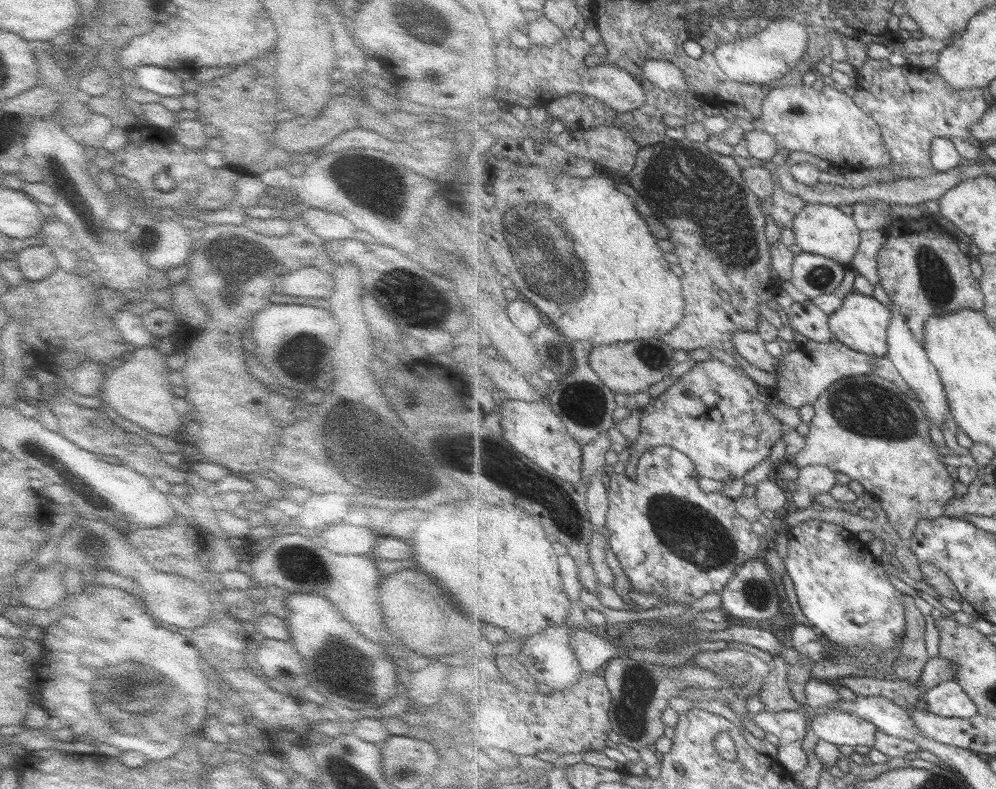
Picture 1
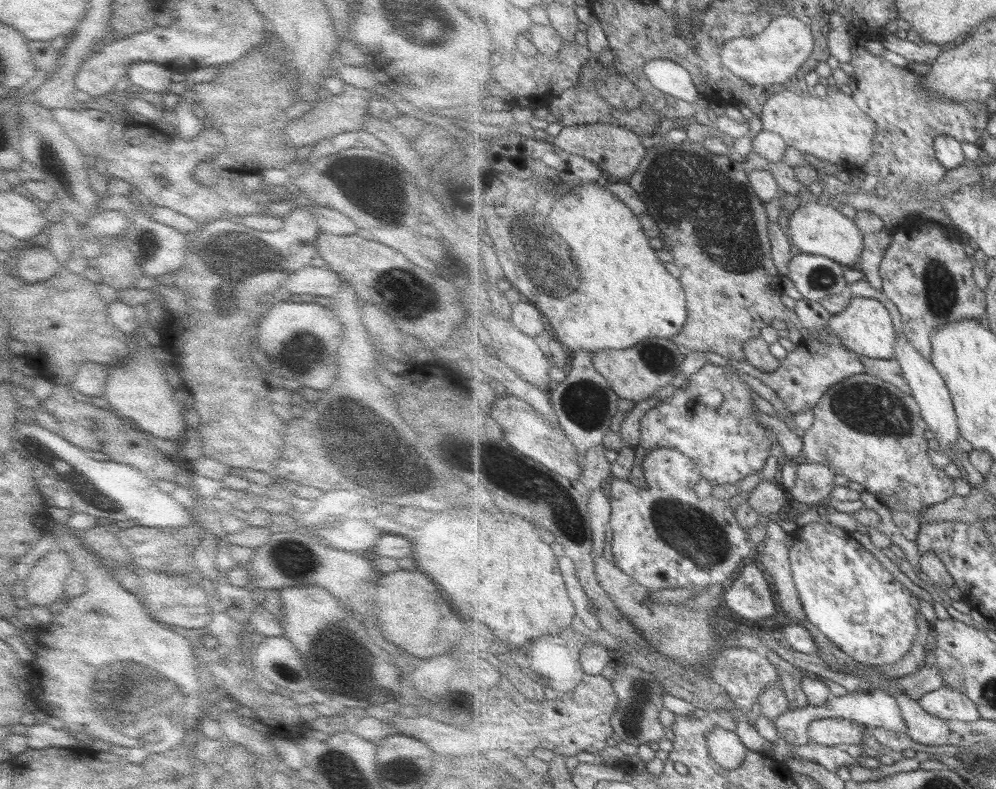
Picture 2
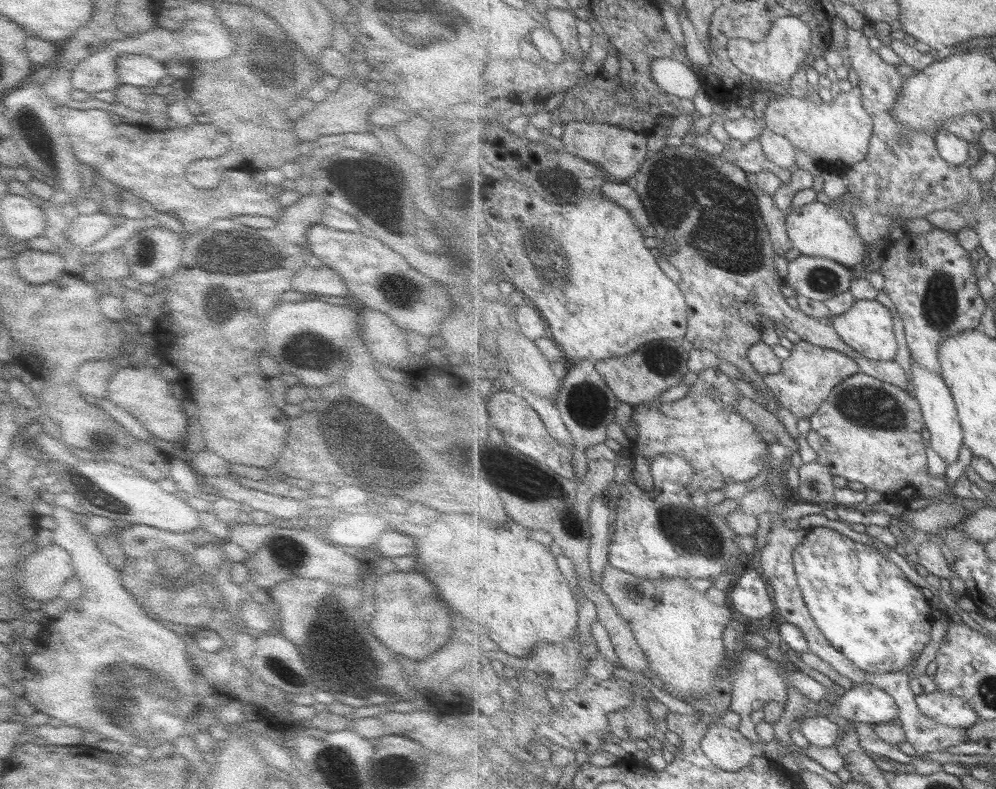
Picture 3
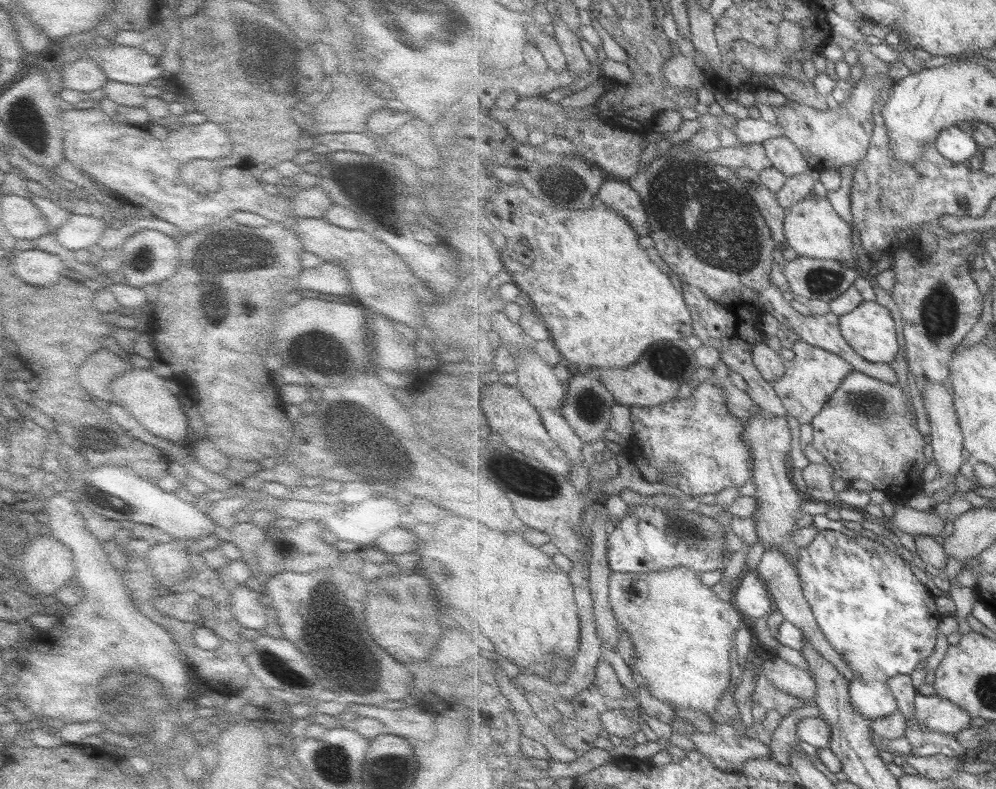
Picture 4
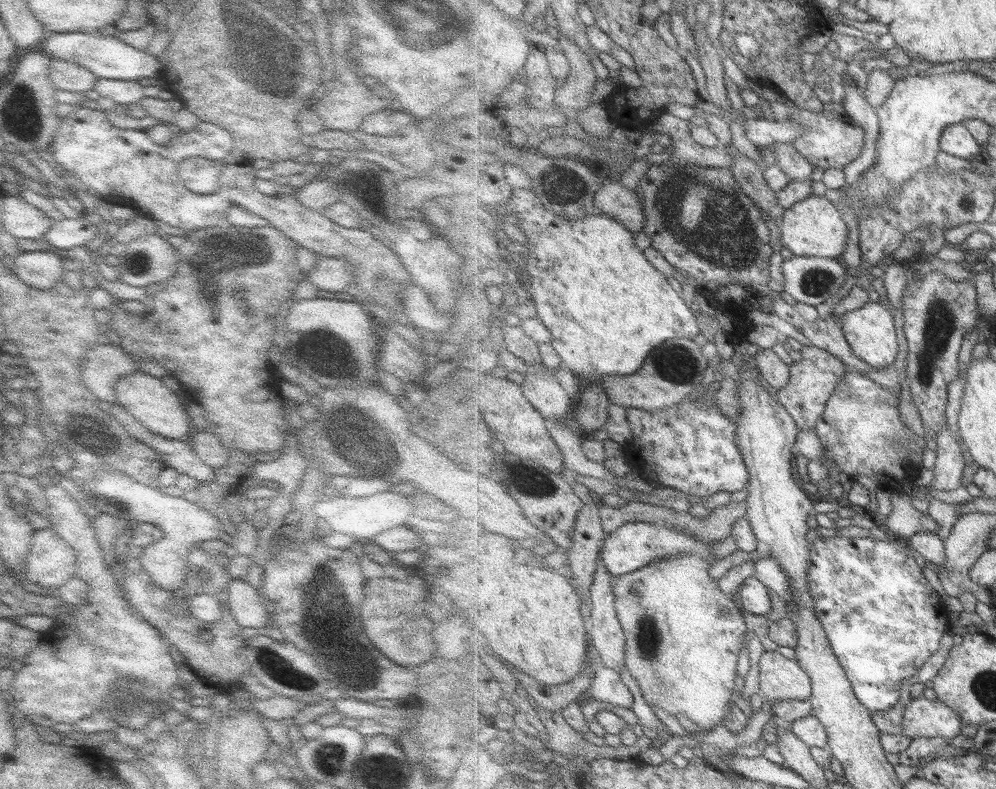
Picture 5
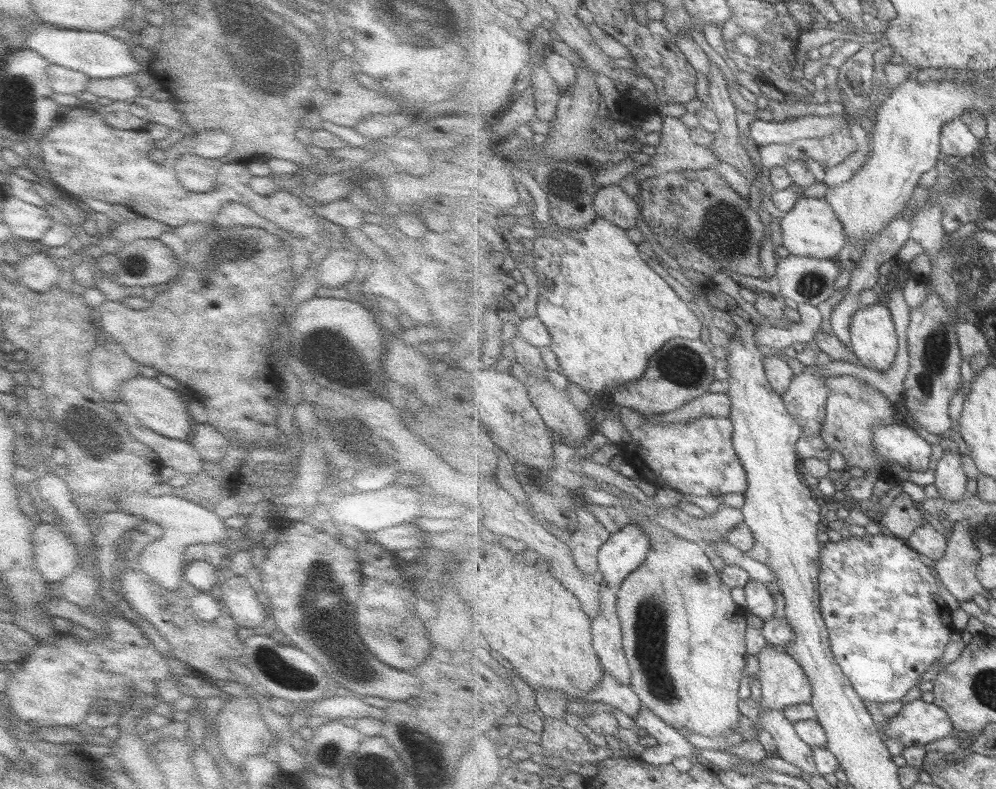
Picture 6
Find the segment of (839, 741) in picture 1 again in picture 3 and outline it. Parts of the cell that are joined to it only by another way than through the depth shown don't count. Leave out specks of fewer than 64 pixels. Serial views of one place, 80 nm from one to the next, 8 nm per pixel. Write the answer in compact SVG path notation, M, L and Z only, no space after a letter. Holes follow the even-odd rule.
M829 716L807 717L800 724L800 731L813 746L835 747L842 735L838 719Z

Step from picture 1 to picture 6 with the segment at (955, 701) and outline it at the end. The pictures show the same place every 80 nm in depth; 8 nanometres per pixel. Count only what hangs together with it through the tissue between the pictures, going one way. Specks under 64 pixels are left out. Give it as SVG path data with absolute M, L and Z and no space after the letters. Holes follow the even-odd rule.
M922 698L905 703L896 717L879 727L884 738L897 738L905 747L926 746L951 735L954 729L947 710Z

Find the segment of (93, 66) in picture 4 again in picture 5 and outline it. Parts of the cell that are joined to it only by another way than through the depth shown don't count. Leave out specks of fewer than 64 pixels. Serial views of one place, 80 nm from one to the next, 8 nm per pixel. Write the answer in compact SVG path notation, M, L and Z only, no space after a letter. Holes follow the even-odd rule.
M53 59L49 66L49 79L54 91L87 92L93 90L97 77L89 73L87 69L73 65L73 62L65 62Z

